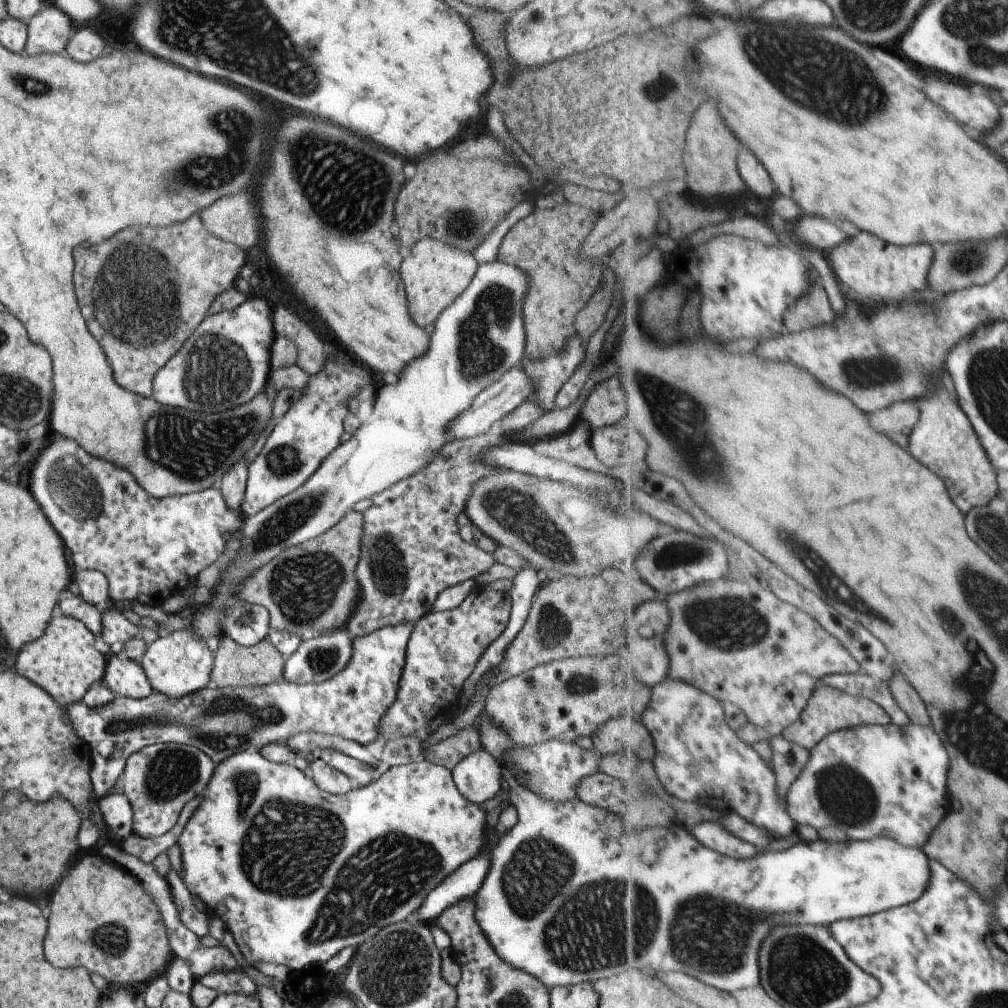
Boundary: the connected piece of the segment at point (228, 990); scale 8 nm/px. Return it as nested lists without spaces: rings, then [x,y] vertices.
[[[211,972],[207,976],[201,976],[197,981],[215,990],[217,994],[243,994],[249,998],[257,998],[255,984],[241,972]]]

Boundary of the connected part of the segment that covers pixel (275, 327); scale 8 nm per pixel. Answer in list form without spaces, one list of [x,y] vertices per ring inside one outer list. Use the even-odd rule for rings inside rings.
[[[285,308],[272,310],[272,330],[274,336],[291,340],[297,350],[296,368],[306,375],[319,372],[325,356],[326,346],[317,338],[313,330],[293,312]]]

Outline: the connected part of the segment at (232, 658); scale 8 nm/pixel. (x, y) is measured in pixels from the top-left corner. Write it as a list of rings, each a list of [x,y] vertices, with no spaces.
[[[223,635],[212,659],[210,682],[213,682],[219,689],[266,686],[281,678],[284,662],[281,652],[269,640],[264,639],[257,642],[257,645],[245,647]]]

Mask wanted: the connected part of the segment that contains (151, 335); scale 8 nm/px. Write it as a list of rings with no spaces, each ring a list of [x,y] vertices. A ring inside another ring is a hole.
[[[195,213],[171,226],[153,228],[147,234],[141,234],[141,230],[133,226],[133,230],[121,230],[111,240],[98,245],[87,248],[77,245],[71,250],[71,256],[74,262],[74,296],[87,330],[103,349],[113,380],[121,388],[149,398],[152,394],[153,375],[179,350],[191,330],[201,322],[213,297],[233,287],[232,282],[245,264],[248,253],[211,234],[203,226],[200,215]]]

